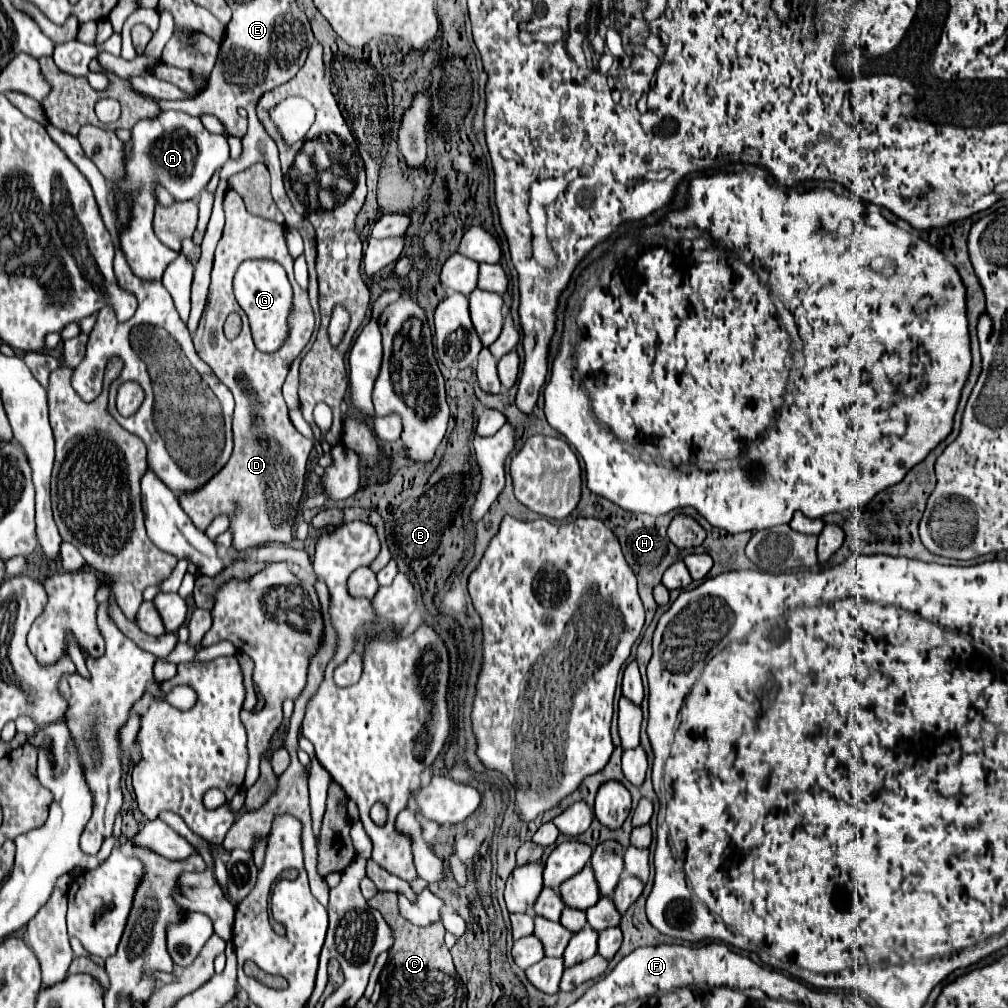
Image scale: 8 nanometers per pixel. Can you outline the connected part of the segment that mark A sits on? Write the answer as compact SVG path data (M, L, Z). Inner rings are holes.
M160 112L154 118L138 120L130 130L132 138L124 142L126 150L126 174L112 186L112 198L118 202L122 194L132 198L130 220L120 228L120 250L134 270L136 276L144 280L160 280L164 268L178 256L178 252L166 248L152 230L154 208L158 204L156 186L164 186L174 200L192 200L196 198L212 174L222 168L222 164L230 158L226 136L212 134L204 128L200 118L182 114L182 112Z

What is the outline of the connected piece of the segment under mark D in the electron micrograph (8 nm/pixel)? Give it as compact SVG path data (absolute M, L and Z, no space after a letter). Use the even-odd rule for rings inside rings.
M232 188L226 192L224 212L226 226L214 254L206 312L194 336L194 348L198 356L212 368L212 372L222 380L222 384L228 386L236 400L232 418L234 450L226 466L216 476L212 476L202 488L198 488L198 492L180 492L178 502L200 530L206 530L218 514L228 514L232 518L230 528L234 532L234 548L246 550L270 542L286 544L294 538L292 528L294 518L300 510L300 500L304 496L306 462L314 446L292 426L286 402L282 398L282 384L292 360L310 340L310 334L314 330L314 314L306 290L300 290L294 280L294 260L288 254L284 242L284 228L276 222L252 216L238 192L234 192ZM250 258L270 258L278 262L286 270L292 284L293 307L288 317L290 332L286 344L282 344L282 350L278 352L258 352L246 314L236 304L232 292L234 272L244 260ZM232 312L238 312L242 316L242 332L234 340L228 340L222 332L222 326Z

